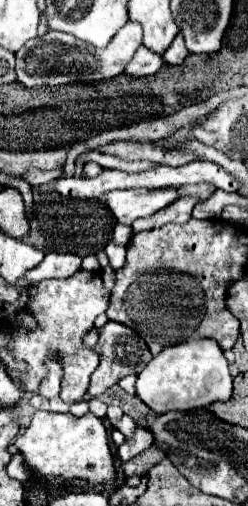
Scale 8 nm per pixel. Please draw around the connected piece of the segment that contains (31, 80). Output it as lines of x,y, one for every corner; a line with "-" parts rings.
128,22
118,30
118,34
110,40
106,48
92,48
88,42
74,38
72,34
62,34
58,30
50,30
44,36
38,36
26,42
16,52
16,76
24,86
58,86
70,82
94,82
114,78
124,72
124,66
130,62
138,46
142,44
142,28
136,22

